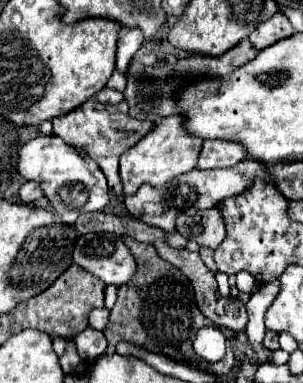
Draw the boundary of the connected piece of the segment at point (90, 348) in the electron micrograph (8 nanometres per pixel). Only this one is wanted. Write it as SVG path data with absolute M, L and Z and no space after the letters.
M88 326L74 336L77 351L82 360L94 360L107 349L107 339L102 332L97 331Z

